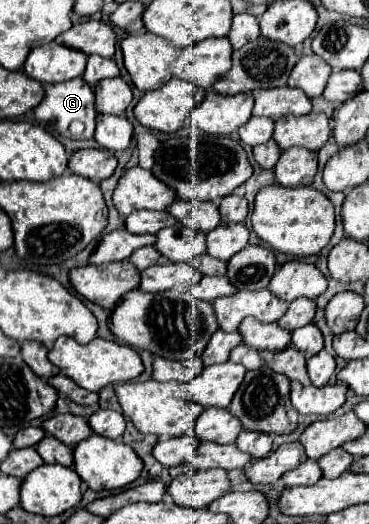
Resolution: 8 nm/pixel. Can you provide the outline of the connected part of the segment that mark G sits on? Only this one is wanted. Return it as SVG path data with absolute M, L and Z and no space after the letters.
M74 78L74 80L68 80L68 82L60 82L60 84L46 84L44 88L46 88L46 96L34 108L36 120L42 126L52 128L56 134L72 138L72 140L94 138L94 118L96 118L94 92L84 82L84 78Z

